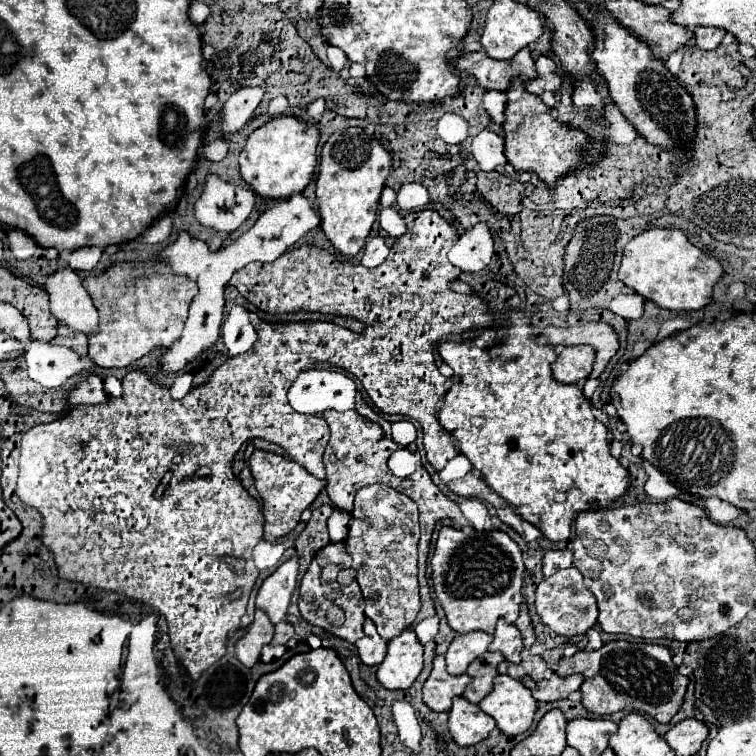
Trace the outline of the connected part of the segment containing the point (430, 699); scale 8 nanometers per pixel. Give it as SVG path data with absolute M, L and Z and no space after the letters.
M439 656L433 662L433 670L423 686L423 702L433 710L433 712L449 712L451 710L451 700L455 696L461 696L465 686L471 682L469 674L463 676L451 676L445 670L445 658Z

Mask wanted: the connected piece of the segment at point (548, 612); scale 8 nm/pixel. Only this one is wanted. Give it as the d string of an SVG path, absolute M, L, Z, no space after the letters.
M565 568L565 570L557 570L553 576L545 578L535 592L535 608L537 614L541 616L541 622L555 634L561 636L579 636L585 634L595 622L597 622L597 604L595 604L595 596L591 594L591 590L587 590L587 586L583 584L583 576L579 574L579 570Z

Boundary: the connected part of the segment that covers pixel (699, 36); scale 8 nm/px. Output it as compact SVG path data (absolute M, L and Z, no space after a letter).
M697 26L695 28L695 42L701 50L713 50L721 44L721 40L725 38L725 30L721 28L707 28L707 26Z

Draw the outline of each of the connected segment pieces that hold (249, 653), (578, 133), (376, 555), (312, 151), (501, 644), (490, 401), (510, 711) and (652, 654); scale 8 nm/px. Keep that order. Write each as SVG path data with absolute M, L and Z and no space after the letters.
M257 610L253 624L247 628L247 634L235 644L235 656L247 668L253 668L259 662L261 648L269 644L271 638L273 638L273 624L269 622L267 614L263 614L263 610Z
M521 78L511 80L507 96L509 102L505 108L505 124L503 124L507 138L505 154L509 164L517 172L537 174L539 180L543 180L553 190L563 176L571 174L579 166L593 166L605 156L607 152L605 136L593 138L581 128L569 128L567 124L555 120L549 114L549 108L541 102L541 98L525 90L525 82L521 82Z
M371 484L357 492L345 546L353 558L357 582L365 598L365 616L373 620L377 632L385 640L391 640L411 628L421 608L417 582L417 542L419 514L417 504L409 496L385 484Z
M277 116L257 128L239 156L243 180L265 198L289 198L305 190L317 166L319 128L307 124L297 116Z
M499 620L495 626L495 634L493 634L493 642L489 644L491 652L503 652L505 660L519 664L521 662L521 650L523 650L523 638L521 632L513 626L507 624L505 620Z
M513 308L505 312L503 320L503 326L493 326L473 340L439 342L441 360L455 372L451 376L453 386L439 410L439 422L459 442L459 452L481 472L487 486L513 504L523 520L537 526L553 542L567 540L577 514L605 508L625 494L629 472L611 456L607 426L593 416L593 408L583 392L573 384L561 384L553 378L551 364L557 354L553 346L539 344L531 316Z
M499 674L493 680L491 694L479 702L479 708L495 718L497 728L503 734L517 736L531 728L537 700L519 680L507 674Z
M625 640L603 644L595 652L575 652L571 658L559 660L559 676L583 674L585 682L581 684L583 706L599 716L613 712L641 712L649 714L661 724L669 724L671 718L679 712L689 678L681 676L677 666L671 660L671 652L659 644L633 644Z

